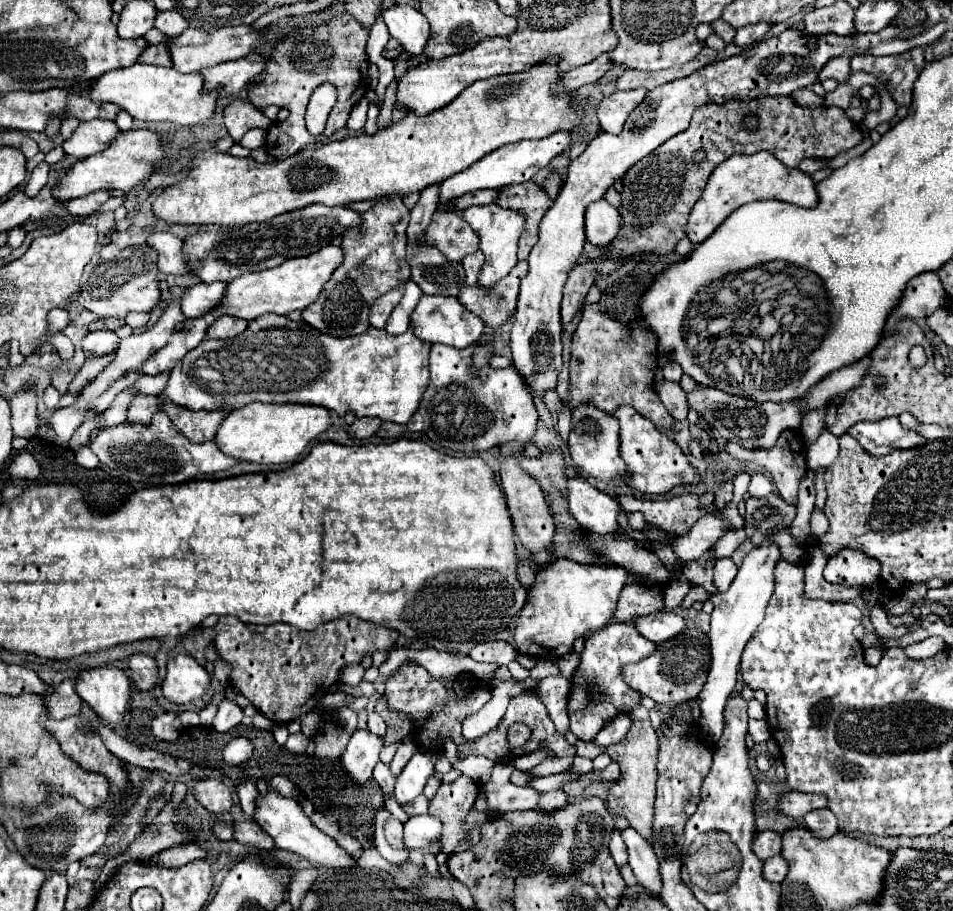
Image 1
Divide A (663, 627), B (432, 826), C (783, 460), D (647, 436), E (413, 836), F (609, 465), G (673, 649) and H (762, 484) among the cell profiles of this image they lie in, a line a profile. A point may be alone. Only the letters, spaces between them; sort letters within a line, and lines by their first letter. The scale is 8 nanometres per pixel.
A
B E
C
D
F
G
H

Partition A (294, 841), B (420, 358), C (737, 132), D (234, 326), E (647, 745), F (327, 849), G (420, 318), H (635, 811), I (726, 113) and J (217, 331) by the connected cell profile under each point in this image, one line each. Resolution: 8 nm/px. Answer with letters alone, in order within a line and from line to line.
A F
B
C I
D J
E H
G

